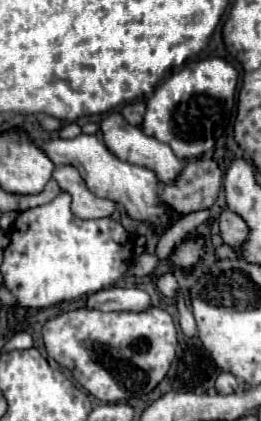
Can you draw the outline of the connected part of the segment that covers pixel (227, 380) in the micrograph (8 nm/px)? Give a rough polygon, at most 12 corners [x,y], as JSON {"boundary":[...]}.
{"boundary":[[221,373],[215,381],[219,393],[233,393],[237,379],[231,373]]}

